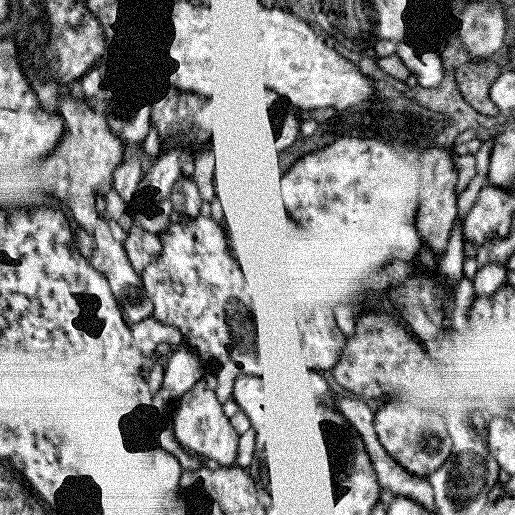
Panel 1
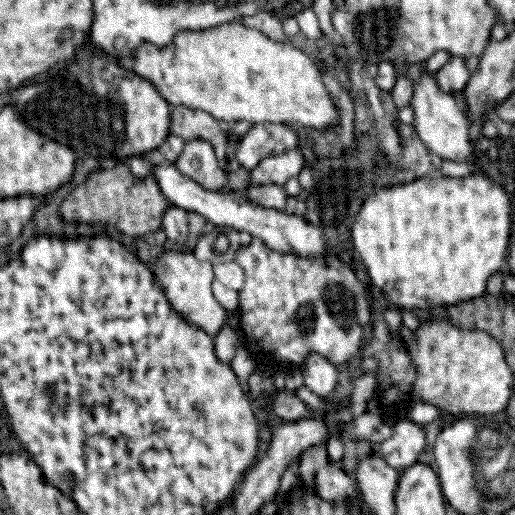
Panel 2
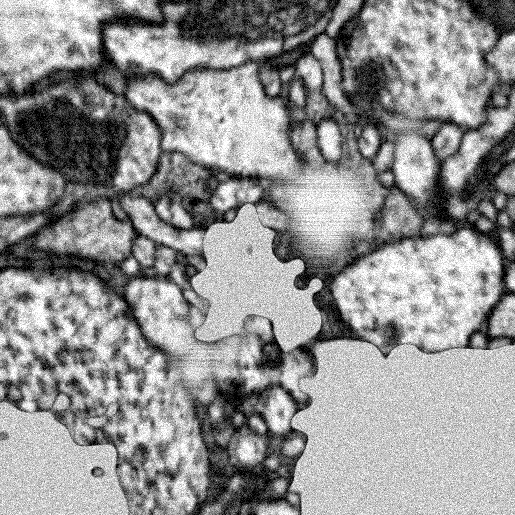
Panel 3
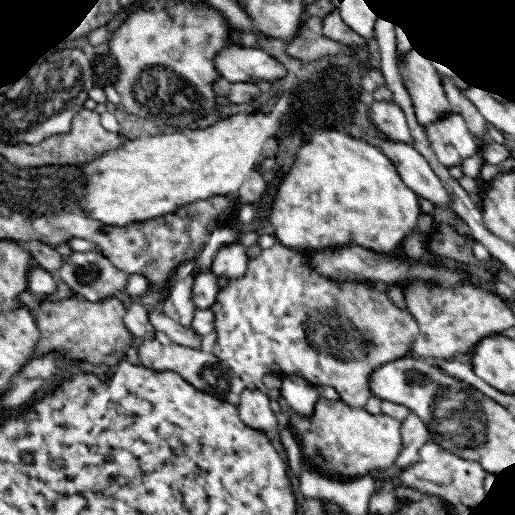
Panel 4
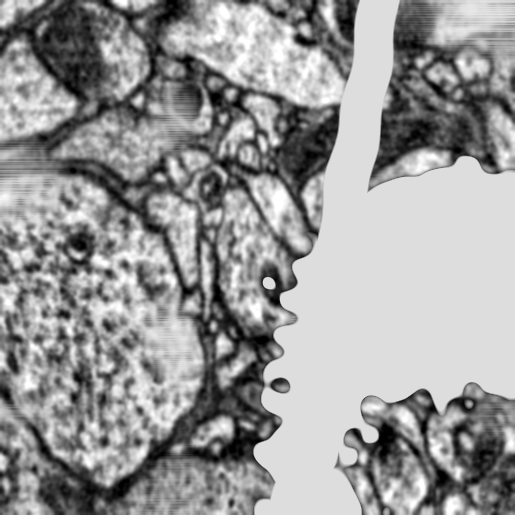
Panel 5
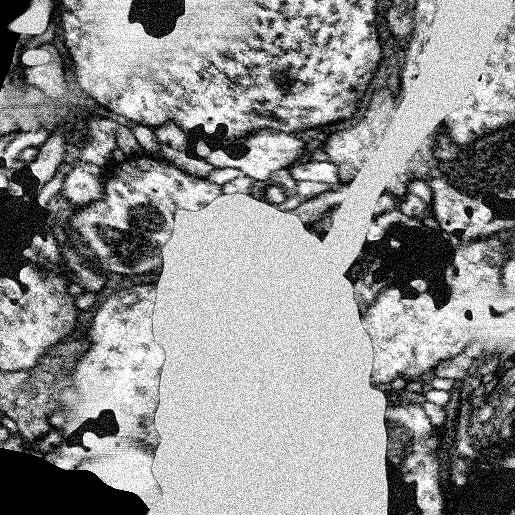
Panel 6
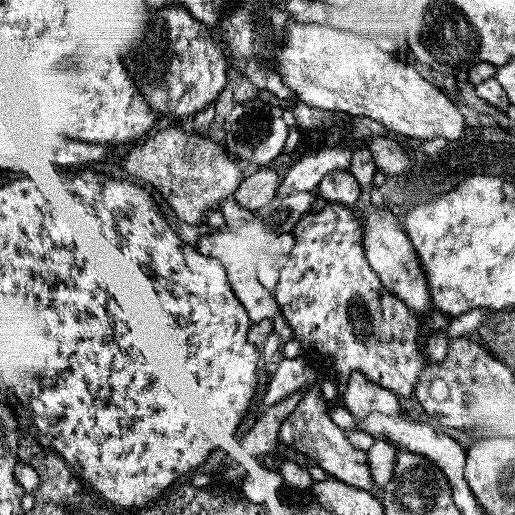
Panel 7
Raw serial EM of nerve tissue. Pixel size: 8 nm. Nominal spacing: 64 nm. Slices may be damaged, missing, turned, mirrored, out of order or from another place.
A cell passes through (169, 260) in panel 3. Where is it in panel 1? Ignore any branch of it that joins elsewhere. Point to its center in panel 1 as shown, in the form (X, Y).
(126, 179)

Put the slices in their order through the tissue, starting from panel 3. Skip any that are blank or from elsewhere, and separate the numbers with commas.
3, 2, 6, 5, 7, 1, 4

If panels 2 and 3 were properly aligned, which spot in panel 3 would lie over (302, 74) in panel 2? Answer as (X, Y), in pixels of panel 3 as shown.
(290, 130)

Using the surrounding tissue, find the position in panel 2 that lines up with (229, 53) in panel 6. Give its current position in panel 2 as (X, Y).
(123, 364)

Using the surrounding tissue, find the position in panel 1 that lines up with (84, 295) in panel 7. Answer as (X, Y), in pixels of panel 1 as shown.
(7, 312)

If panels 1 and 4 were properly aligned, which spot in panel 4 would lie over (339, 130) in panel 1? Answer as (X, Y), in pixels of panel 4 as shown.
(288, 148)

